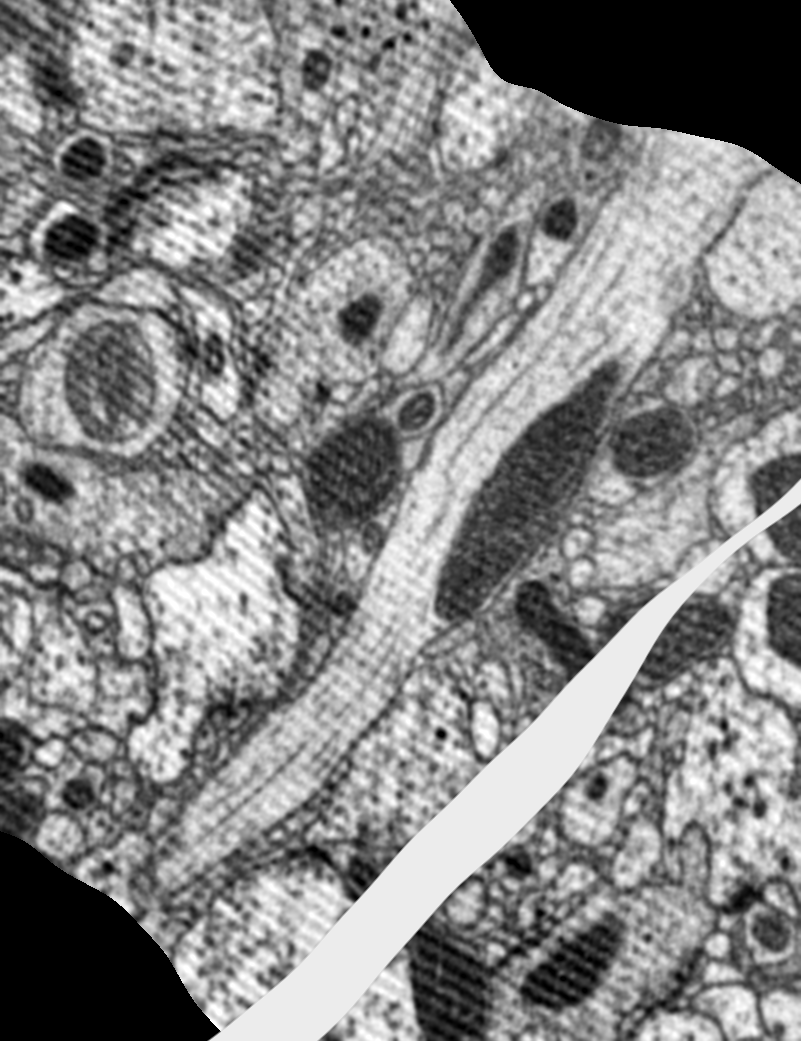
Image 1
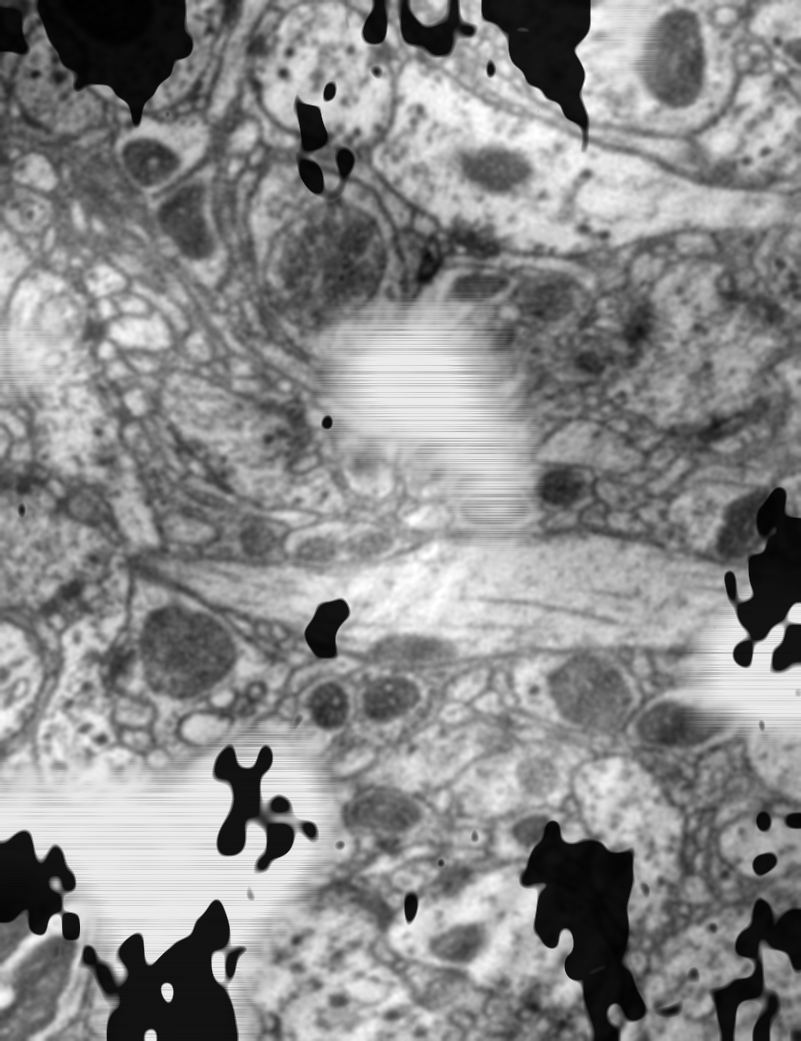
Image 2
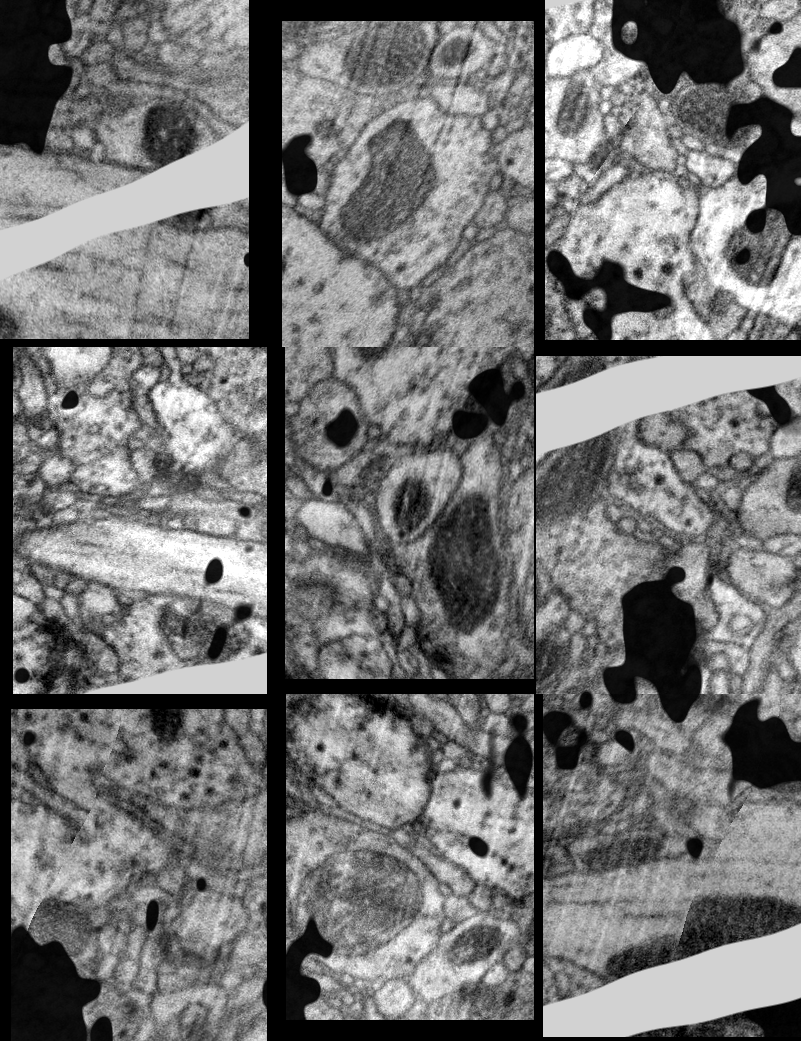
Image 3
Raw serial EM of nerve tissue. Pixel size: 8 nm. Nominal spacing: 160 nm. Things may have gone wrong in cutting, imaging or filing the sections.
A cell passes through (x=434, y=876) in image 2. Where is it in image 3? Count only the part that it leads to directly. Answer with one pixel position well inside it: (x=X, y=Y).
(x=712, y=172)

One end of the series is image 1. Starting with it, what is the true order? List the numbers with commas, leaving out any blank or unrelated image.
1, 3, 2

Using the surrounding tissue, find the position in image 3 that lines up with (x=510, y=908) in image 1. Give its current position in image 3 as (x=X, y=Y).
(x=670, y=492)

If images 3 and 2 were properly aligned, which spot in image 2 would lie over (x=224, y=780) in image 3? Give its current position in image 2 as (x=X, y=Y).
(x=743, y=129)

